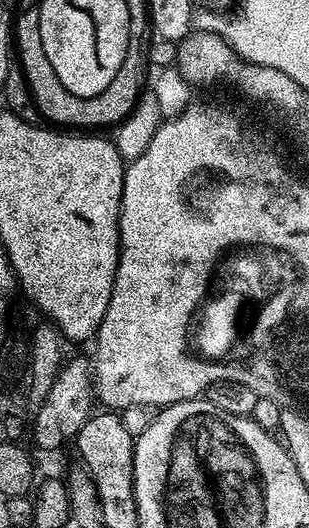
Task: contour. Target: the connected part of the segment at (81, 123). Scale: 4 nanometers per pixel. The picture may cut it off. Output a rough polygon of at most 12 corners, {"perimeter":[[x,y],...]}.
{"perimeter":[[136,43],[110,87],[84,103],[40,79],[35,110],[64,129],[112,129],[135,109],[150,67]]}

